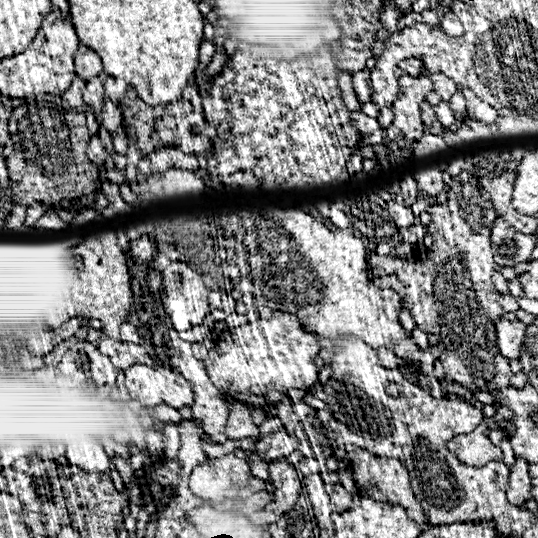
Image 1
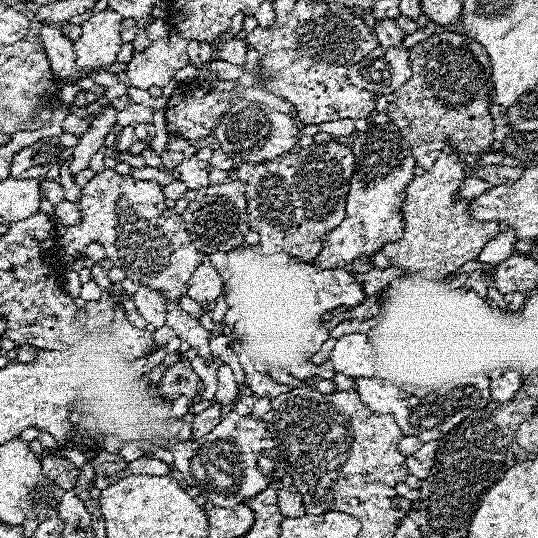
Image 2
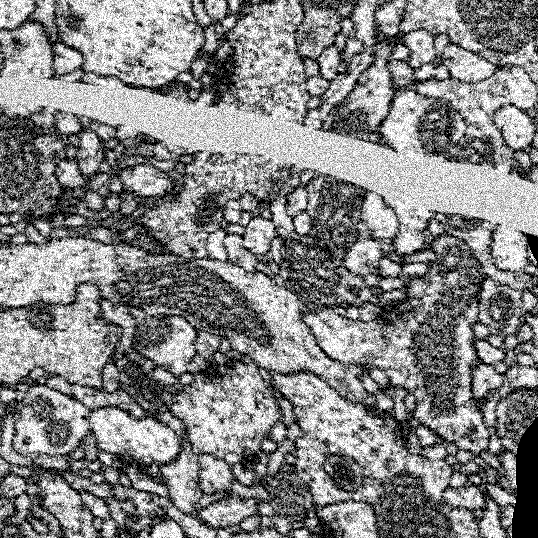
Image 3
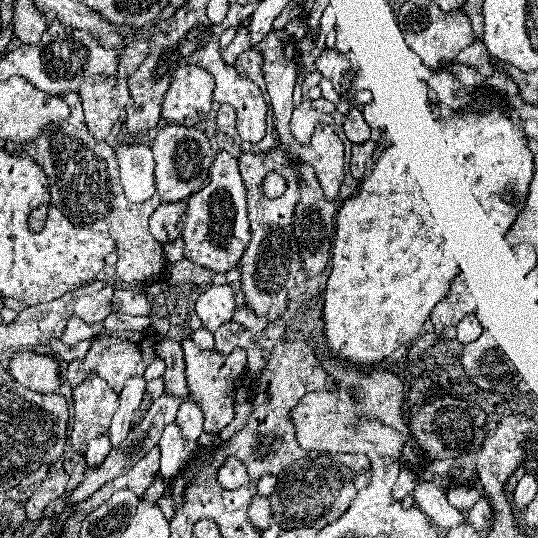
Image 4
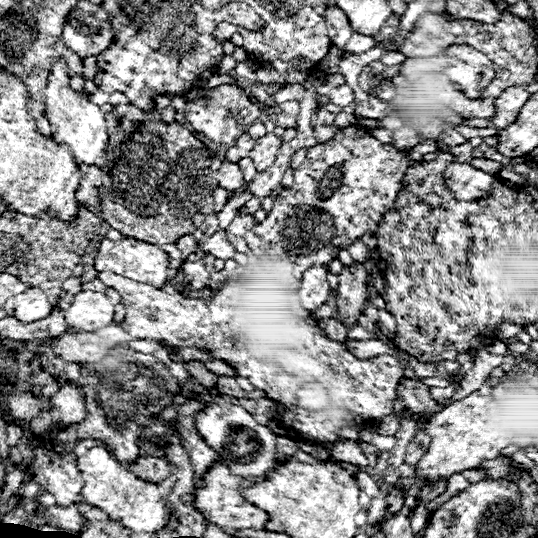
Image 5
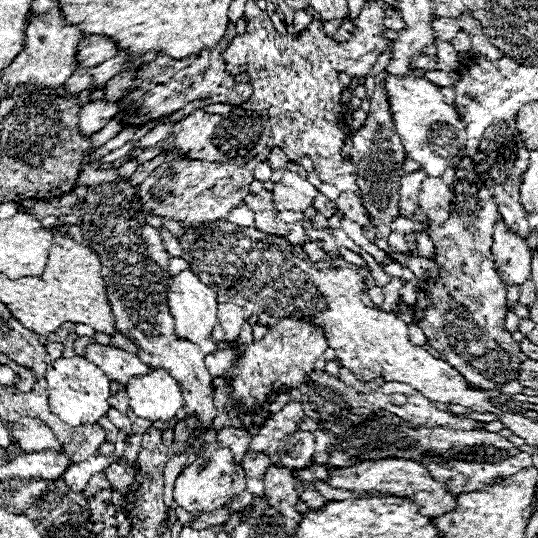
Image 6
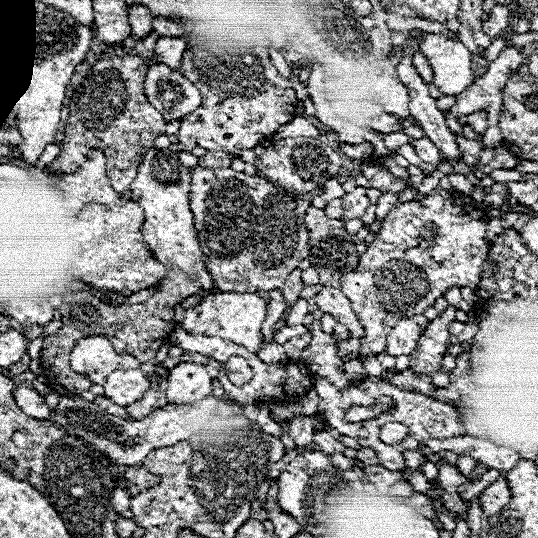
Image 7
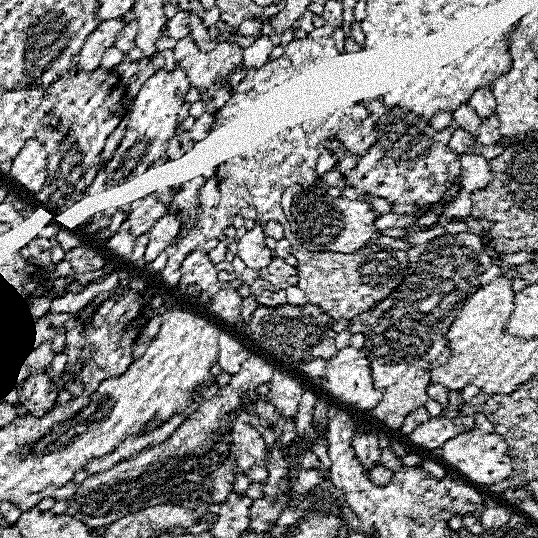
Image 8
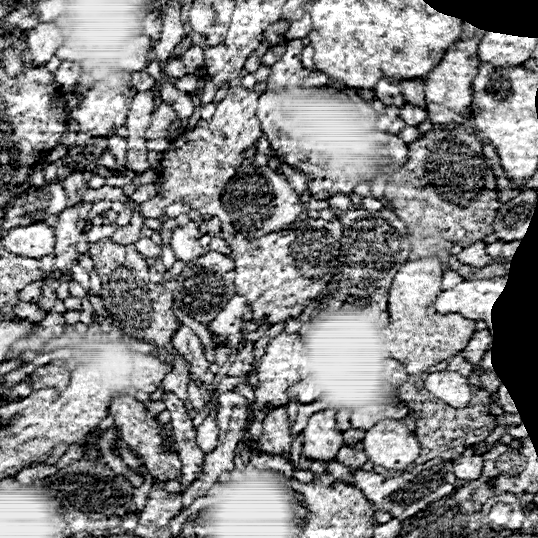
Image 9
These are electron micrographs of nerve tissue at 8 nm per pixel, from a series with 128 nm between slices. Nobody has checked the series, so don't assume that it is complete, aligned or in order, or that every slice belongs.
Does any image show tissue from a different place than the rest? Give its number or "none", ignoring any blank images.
4

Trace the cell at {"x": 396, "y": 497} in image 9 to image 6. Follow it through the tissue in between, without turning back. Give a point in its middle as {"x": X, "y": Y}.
{"x": 51, "y": 465}

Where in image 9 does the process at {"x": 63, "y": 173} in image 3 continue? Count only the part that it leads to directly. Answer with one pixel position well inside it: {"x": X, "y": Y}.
{"x": 387, "y": 150}

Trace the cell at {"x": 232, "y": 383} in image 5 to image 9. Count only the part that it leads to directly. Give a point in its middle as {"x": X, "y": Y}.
{"x": 160, "y": 505}

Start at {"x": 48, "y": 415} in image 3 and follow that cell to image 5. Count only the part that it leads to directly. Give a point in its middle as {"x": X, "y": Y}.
{"x": 29, "y": 306}

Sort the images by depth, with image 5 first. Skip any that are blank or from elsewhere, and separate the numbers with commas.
5, 7, 2, 9, 8, 6, 1, 3

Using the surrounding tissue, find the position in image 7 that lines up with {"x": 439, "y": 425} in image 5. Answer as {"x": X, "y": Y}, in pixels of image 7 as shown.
{"x": 524, "y": 466}

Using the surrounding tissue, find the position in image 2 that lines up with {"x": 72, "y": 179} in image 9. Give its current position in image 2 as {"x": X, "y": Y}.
{"x": 69, "y": 133}

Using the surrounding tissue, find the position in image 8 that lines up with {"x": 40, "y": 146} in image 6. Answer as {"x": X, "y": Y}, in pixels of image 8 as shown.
{"x": 523, "y": 203}

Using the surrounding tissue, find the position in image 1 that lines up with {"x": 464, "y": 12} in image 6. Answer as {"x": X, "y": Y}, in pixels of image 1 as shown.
{"x": 457, "y": 58}

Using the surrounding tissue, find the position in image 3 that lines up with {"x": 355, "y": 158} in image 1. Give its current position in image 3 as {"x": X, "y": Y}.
{"x": 314, "y": 120}

